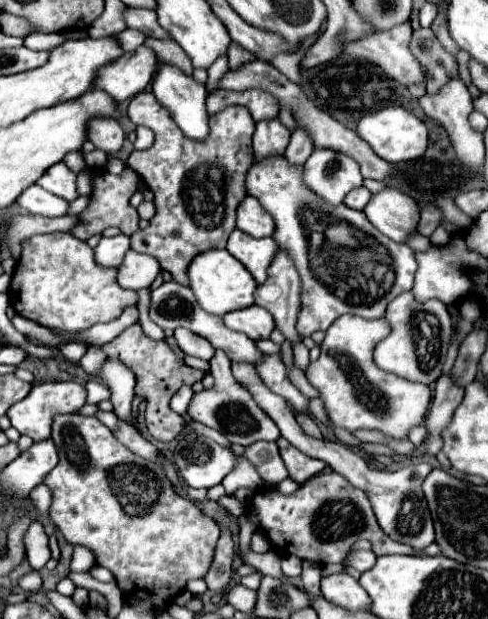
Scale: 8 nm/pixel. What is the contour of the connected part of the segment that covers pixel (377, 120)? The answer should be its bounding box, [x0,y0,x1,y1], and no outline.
[358,106,428,162]

